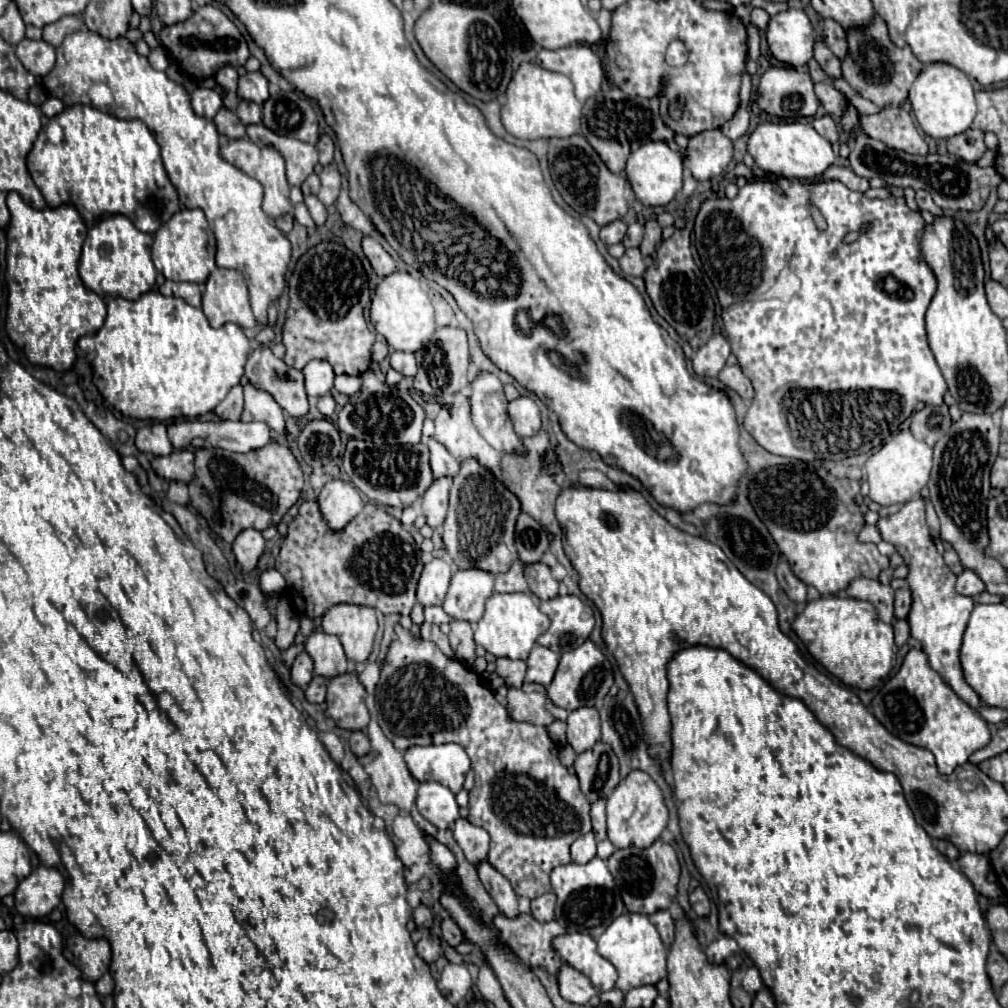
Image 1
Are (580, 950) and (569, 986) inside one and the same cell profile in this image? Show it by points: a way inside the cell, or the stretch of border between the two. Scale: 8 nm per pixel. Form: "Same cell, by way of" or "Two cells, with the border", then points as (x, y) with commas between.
Two cells, with the border (563, 963), (569, 964), (578, 972), (582, 972), (599, 991)

